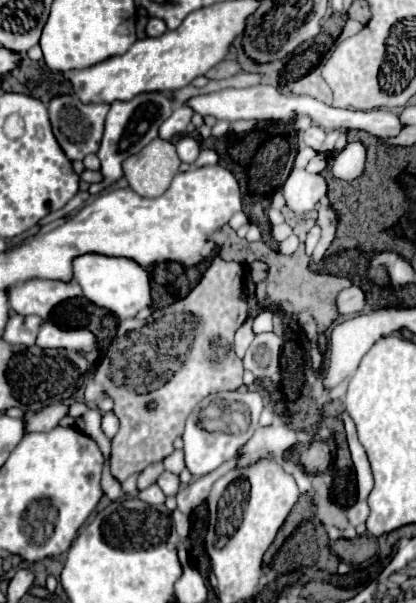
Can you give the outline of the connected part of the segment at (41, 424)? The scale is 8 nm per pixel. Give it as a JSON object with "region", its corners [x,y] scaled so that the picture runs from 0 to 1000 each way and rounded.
{"region":[[[125,670],[96,683],[87,683],[77,693],[63,697],[63,706],[58,706],[58,716],[72,720],[72,716],[120,716],[163,683],[163,673],[154,670]]]}

